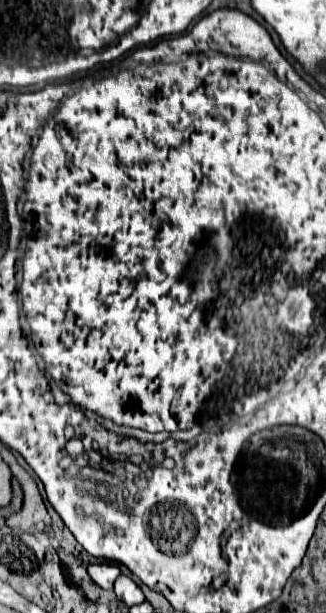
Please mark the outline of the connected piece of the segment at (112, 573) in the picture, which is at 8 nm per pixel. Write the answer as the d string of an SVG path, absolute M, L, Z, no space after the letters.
M100 562L100 564L90 564L88 566L88 574L90 578L104 590L110 590L114 580L120 576L120 568L116 564L108 564L108 562Z

